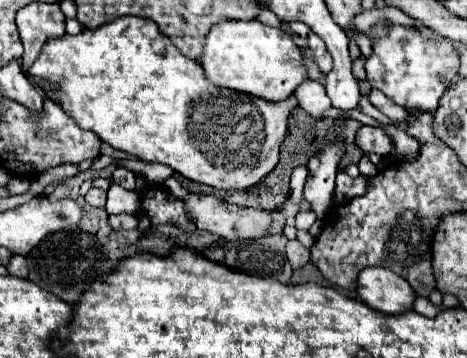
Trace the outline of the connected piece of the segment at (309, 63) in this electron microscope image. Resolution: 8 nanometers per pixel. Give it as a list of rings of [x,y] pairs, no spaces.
[[[303,56],[303,64],[307,67],[307,74],[310,79],[319,81],[322,85],[325,85],[325,74],[320,74],[318,66],[310,58]]]

